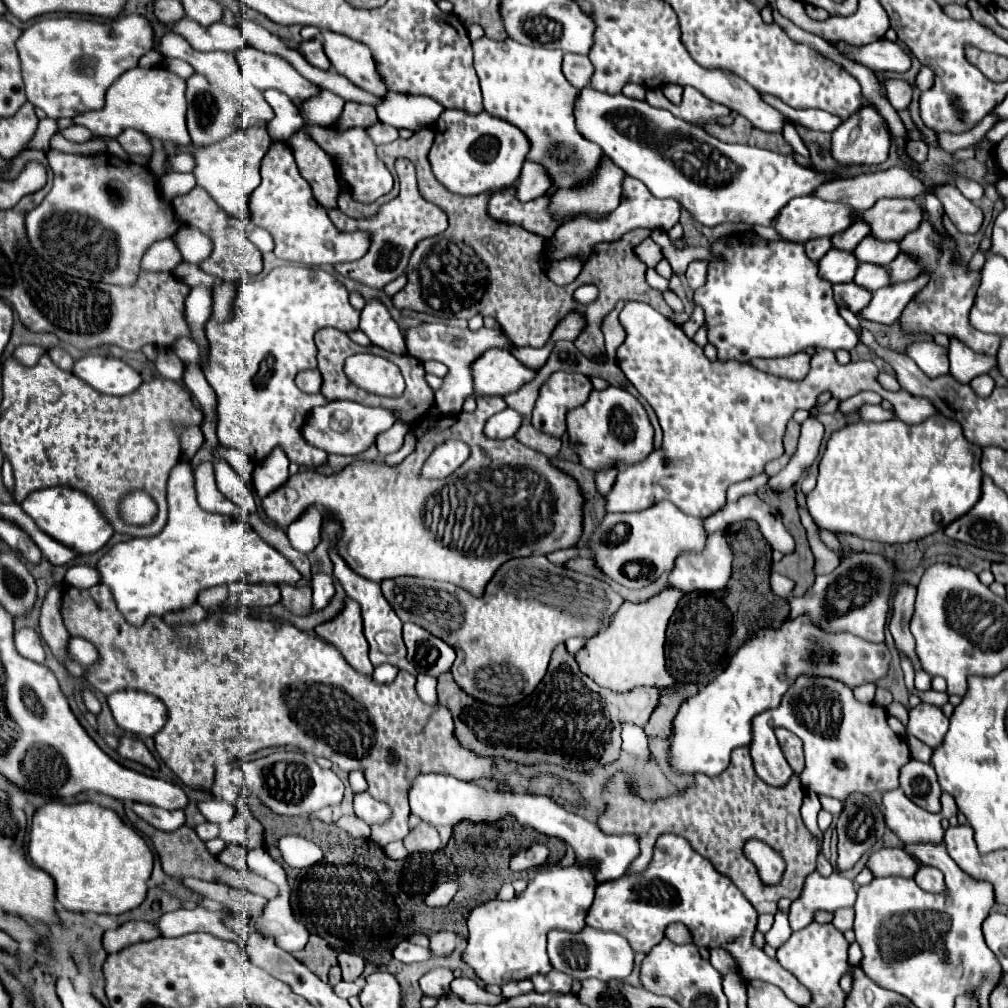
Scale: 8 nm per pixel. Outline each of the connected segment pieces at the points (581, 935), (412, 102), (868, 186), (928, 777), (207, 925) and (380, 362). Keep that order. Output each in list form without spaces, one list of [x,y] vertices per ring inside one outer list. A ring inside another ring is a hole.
[[[585,928],[577,934],[565,932],[565,930],[553,930],[549,932],[549,960],[555,970],[565,972],[573,978],[587,980],[625,980],[633,972],[633,950],[629,942],[623,936],[617,936],[615,932],[601,932],[595,928]]]
[[[392,91],[383,96],[382,101],[374,107],[381,122],[412,132],[436,122],[445,110],[441,104],[427,96]]]
[[[889,168],[883,172],[873,172],[873,174],[863,174],[851,180],[835,180],[825,184],[825,188],[817,188],[817,192],[813,196],[829,200],[829,202],[843,202],[853,206],[855,212],[865,212],[867,208],[871,208],[879,198],[913,198],[917,194],[921,194],[925,190],[925,184],[913,176],[913,172],[909,172],[907,168]]]
[[[915,758],[901,768],[901,788],[905,796],[927,812],[939,812],[941,804],[941,786],[937,782],[935,768],[927,762],[919,762]]]
[[[193,908],[193,910],[175,910],[163,914],[155,926],[163,938],[175,938],[189,932],[207,932],[221,940],[237,940],[237,934],[223,926],[223,916],[217,912],[209,912],[207,908]]]
[[[357,354],[345,362],[345,376],[357,388],[379,396],[401,396],[405,382],[401,370],[379,356]]]

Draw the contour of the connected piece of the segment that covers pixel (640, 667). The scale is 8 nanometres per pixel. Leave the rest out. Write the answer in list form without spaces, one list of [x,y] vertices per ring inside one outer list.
[[[667,588],[661,594],[649,598],[647,602],[623,602],[617,610],[613,622],[607,630],[599,632],[595,638],[587,640],[587,644],[575,654],[581,672],[589,676],[601,688],[613,692],[631,692],[637,686],[655,686],[659,690],[673,686],[675,680],[665,668],[665,628],[669,624],[671,614],[677,608],[681,592],[675,588]]]

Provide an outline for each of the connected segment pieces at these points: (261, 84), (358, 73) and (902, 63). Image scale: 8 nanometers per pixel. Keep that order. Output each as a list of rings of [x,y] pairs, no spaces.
[[[243,46],[237,54],[241,72],[249,84],[259,90],[279,90],[291,98],[297,110],[303,104],[321,92],[319,86],[303,78],[285,58],[277,54],[267,54],[251,46]]]
[[[323,32],[323,48],[333,70],[351,80],[357,88],[375,96],[383,96],[387,92],[385,84],[377,76],[375,62],[365,44],[343,34]]]
[[[881,38],[879,42],[873,42],[869,46],[863,46],[859,50],[851,50],[847,46],[837,44],[843,54],[847,54],[851,60],[861,60],[861,64],[867,64],[871,70],[883,70],[883,72],[907,72],[911,68],[911,56],[903,50],[901,44],[889,42]]]

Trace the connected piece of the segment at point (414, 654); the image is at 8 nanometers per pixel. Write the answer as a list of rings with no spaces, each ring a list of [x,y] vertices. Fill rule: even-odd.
[[[403,624],[403,640],[407,646],[409,662],[419,672],[429,672],[437,678],[443,672],[449,672],[455,660],[455,650],[443,640],[435,638],[431,632],[423,630],[417,624]]]

